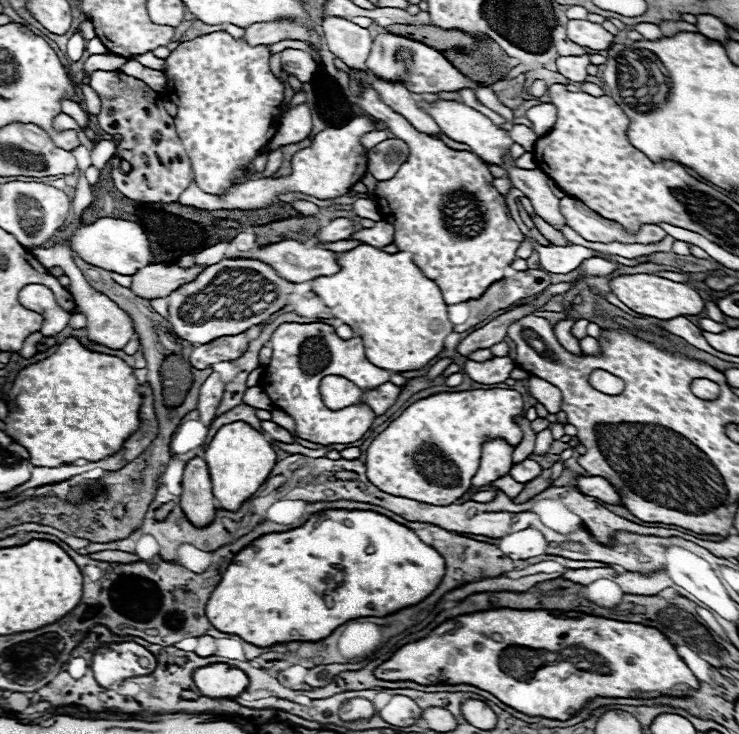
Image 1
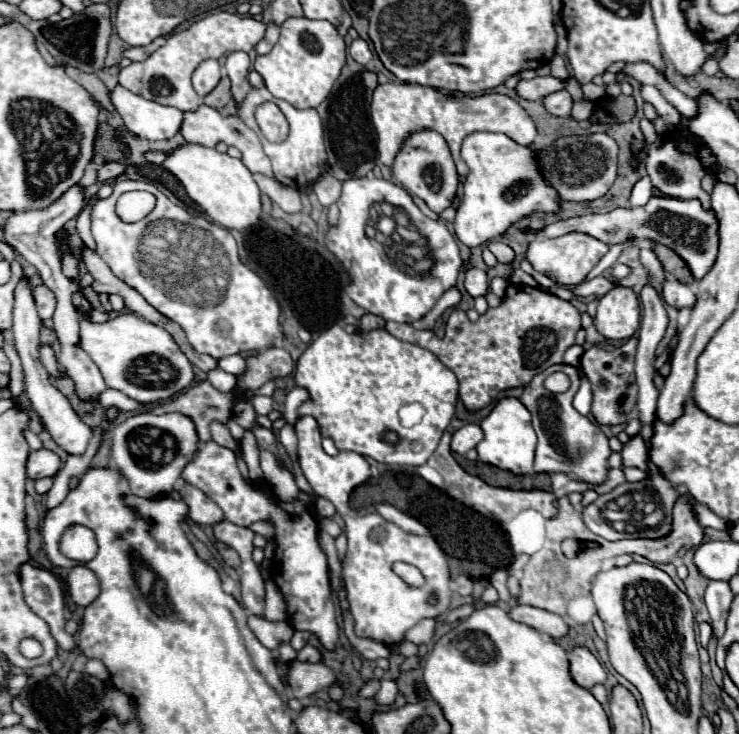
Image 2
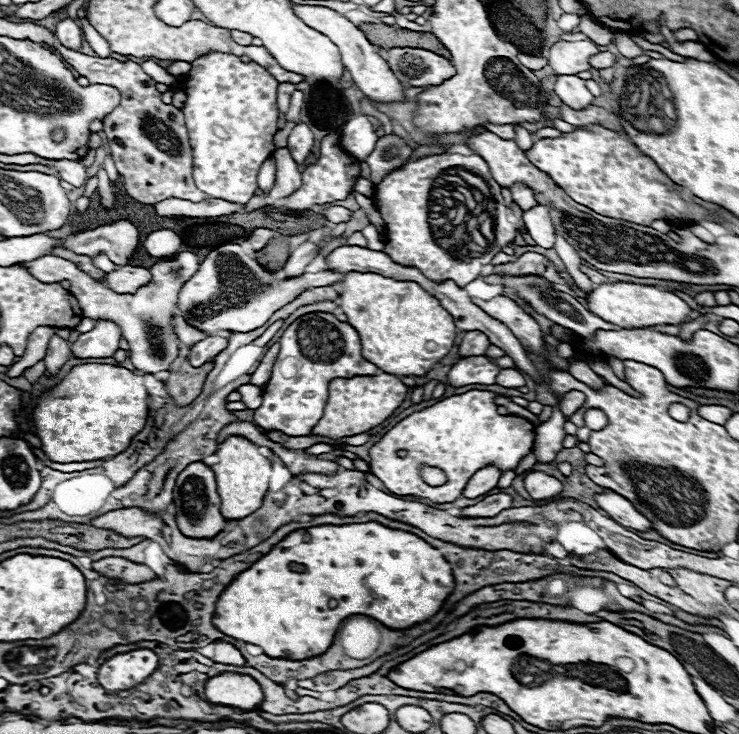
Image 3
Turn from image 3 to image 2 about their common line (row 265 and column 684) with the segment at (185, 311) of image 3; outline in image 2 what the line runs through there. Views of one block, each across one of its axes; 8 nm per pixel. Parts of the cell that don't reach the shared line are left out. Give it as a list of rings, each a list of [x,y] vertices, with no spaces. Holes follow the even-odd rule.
[[[652,196],[650,202],[642,208],[614,208],[606,214],[586,214],[580,218],[558,220],[556,224],[548,226],[540,232],[546,238],[558,238],[570,232],[582,232],[594,236],[596,240],[614,246],[614,244],[628,244],[632,240],[648,240],[660,242],[674,250],[678,256],[686,260],[694,278],[702,278],[714,264],[718,252],[718,222],[712,212],[702,210],[698,200],[676,200],[676,198],[660,198]]]

